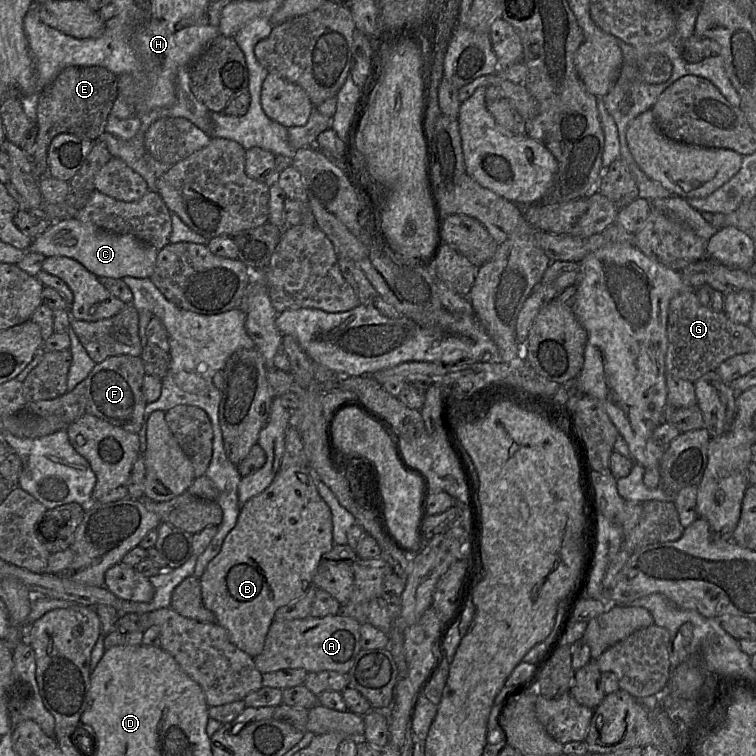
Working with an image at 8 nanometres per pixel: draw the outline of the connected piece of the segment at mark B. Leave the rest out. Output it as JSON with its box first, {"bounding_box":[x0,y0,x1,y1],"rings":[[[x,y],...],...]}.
{"bounding_box":[199,467,334,658],"rings":[[[310,467],[279,469],[270,486],[241,507],[235,526],[199,578],[202,602],[215,615],[215,623],[227,631],[232,644],[252,658],[262,652],[276,610],[306,594],[323,555],[334,546],[331,510],[318,492],[317,480]]]}

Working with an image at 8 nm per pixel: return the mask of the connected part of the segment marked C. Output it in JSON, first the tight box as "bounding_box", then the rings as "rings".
{"bounding_box":[30,217,158,278],"rings":[[[76,217],[52,221],[51,226],[41,235],[33,239],[30,251],[38,252],[46,257],[66,256],[76,259],[97,277],[150,278],[152,275],[158,250],[129,234],[115,234],[99,228],[91,222],[83,222]]]}

